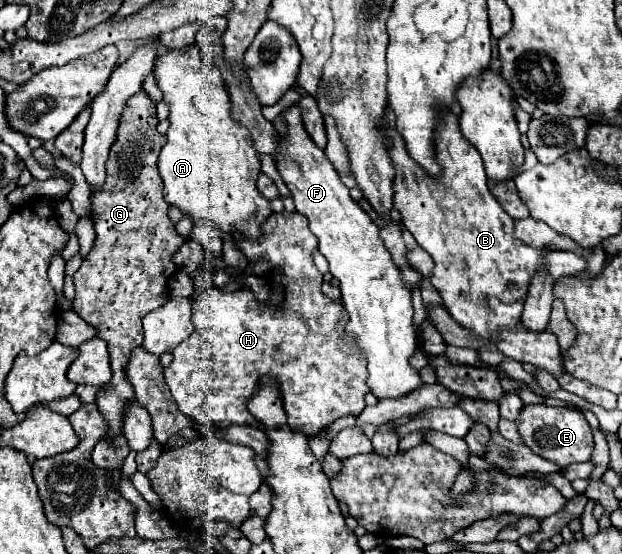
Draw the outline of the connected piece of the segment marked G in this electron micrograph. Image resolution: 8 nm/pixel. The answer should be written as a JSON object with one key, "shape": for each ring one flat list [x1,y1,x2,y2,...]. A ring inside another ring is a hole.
{"shape":[[142,90,140,94,132,96,128,100,128,106,122,114,122,122,118,126,118,138,110,148,110,156,106,160,106,182,102,184,100,190,92,192,90,202,92,202,92,212,90,218,94,222,96,230,96,240,88,256,82,260,80,270,74,274,74,286,76,286,76,296,74,296,74,312,92,324,98,330,98,338,102,338,108,344,110,352,110,364,112,364,112,380,108,382,106,392,98,394,96,404,98,410,102,410,104,418,110,422,110,434,108,438,120,434,120,418,124,404,134,398,134,390,128,384,124,376,124,366,126,358,130,356,130,350,136,346,142,346,144,332,142,332,142,316,164,306,168,302,168,272,166,266,176,266,172,262,172,256,176,250,186,242,178,232,174,222,168,218,168,208,170,204,164,202,164,184,158,174,158,154,166,142,164,136,156,132,156,108,152,106,150,98]]}

